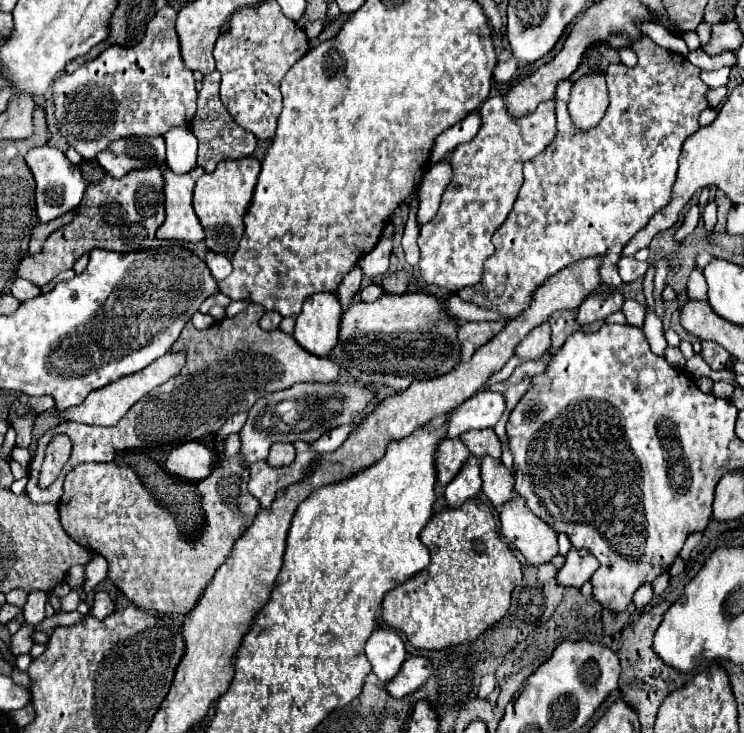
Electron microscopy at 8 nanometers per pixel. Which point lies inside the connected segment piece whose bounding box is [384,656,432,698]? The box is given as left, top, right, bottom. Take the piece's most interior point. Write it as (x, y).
(416, 670)

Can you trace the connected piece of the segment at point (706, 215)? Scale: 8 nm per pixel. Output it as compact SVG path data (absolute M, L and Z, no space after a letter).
M710 202L704 212L702 212L702 218L704 218L704 224L706 224L706 230L710 232L716 224L716 210L718 210L718 202Z

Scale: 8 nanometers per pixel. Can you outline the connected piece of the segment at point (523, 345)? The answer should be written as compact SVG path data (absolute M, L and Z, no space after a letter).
M544 322L540 326L536 326L516 348L516 356L524 358L524 360L534 360L538 356L542 356L546 350L550 348L550 324Z

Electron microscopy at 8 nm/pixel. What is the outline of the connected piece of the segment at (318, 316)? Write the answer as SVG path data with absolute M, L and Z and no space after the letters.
M318 292L304 300L302 312L296 318L294 338L314 356L328 358L338 344L342 308L336 294Z

